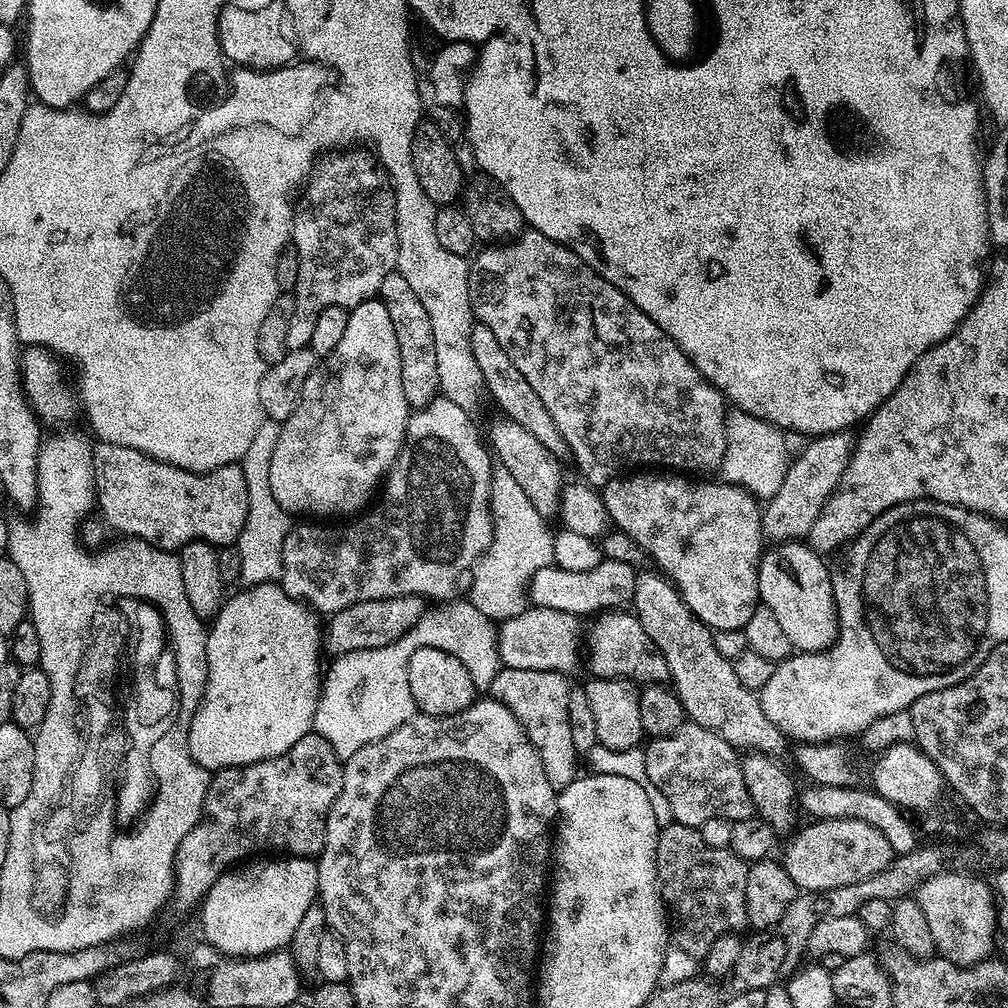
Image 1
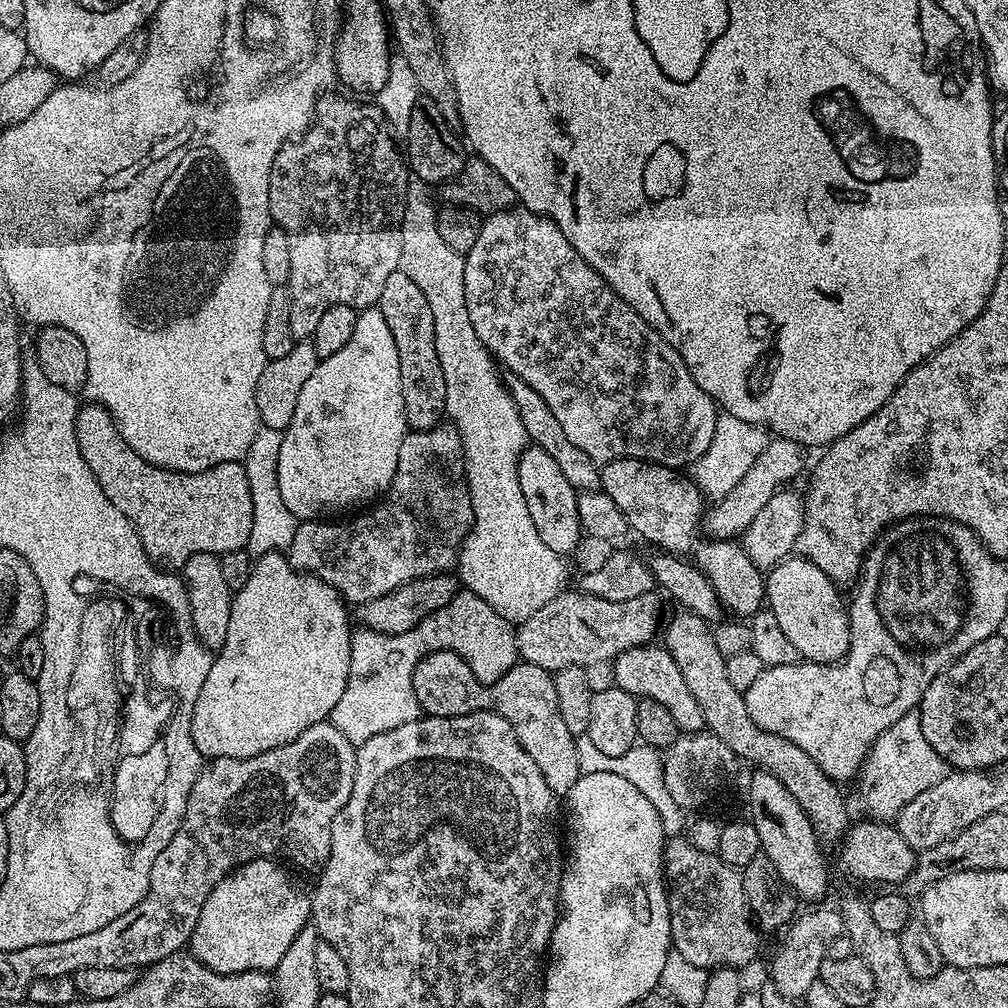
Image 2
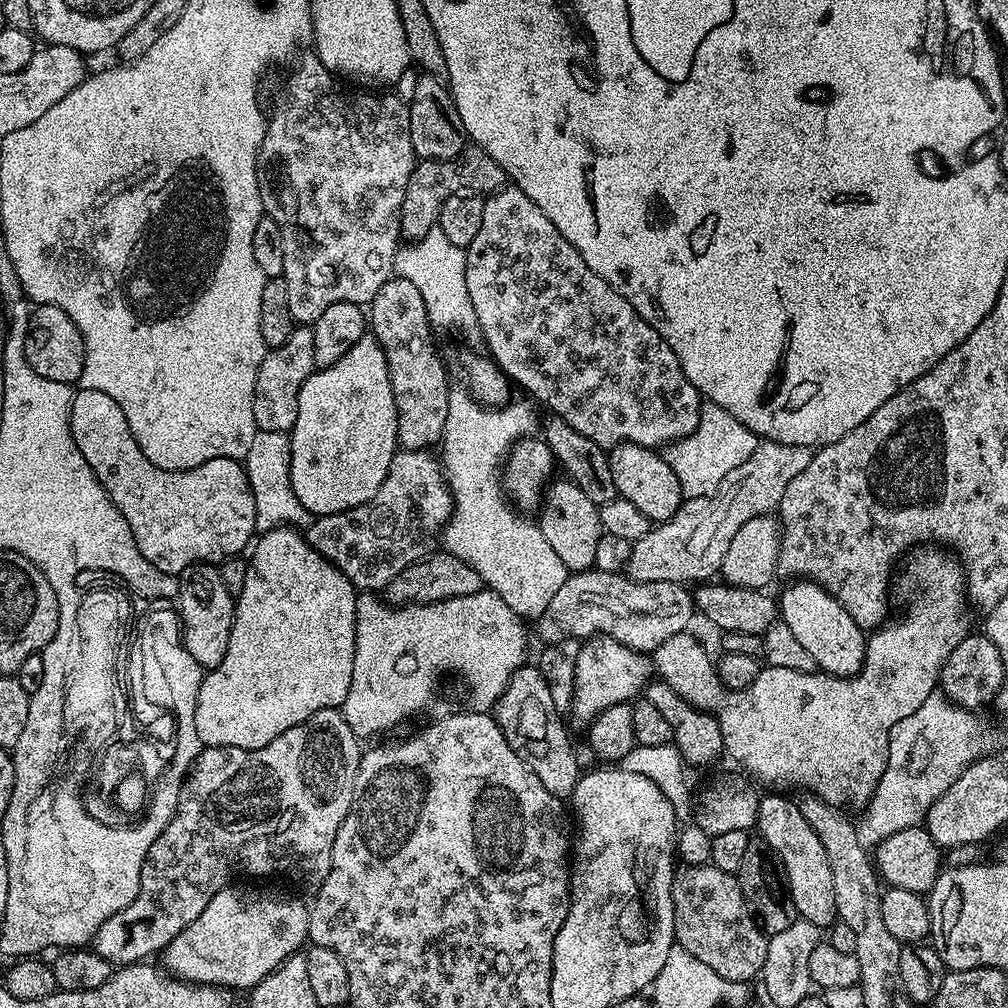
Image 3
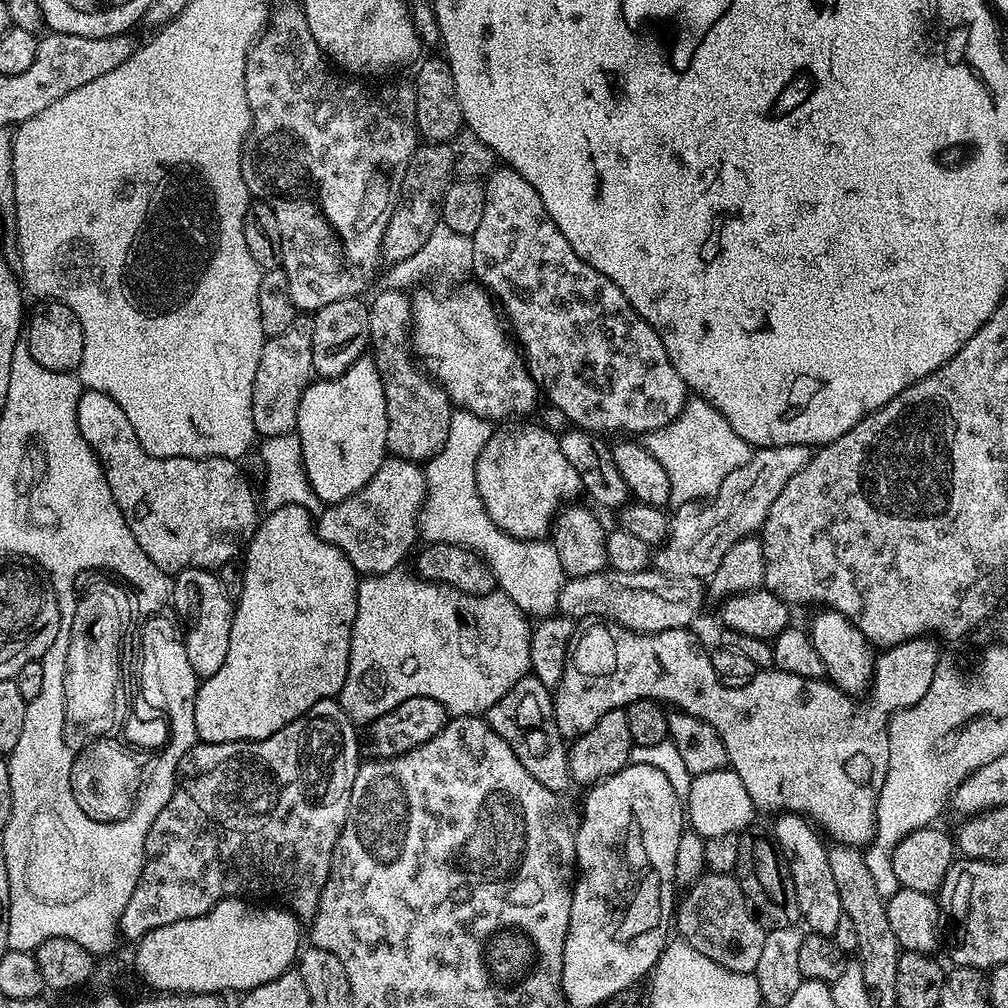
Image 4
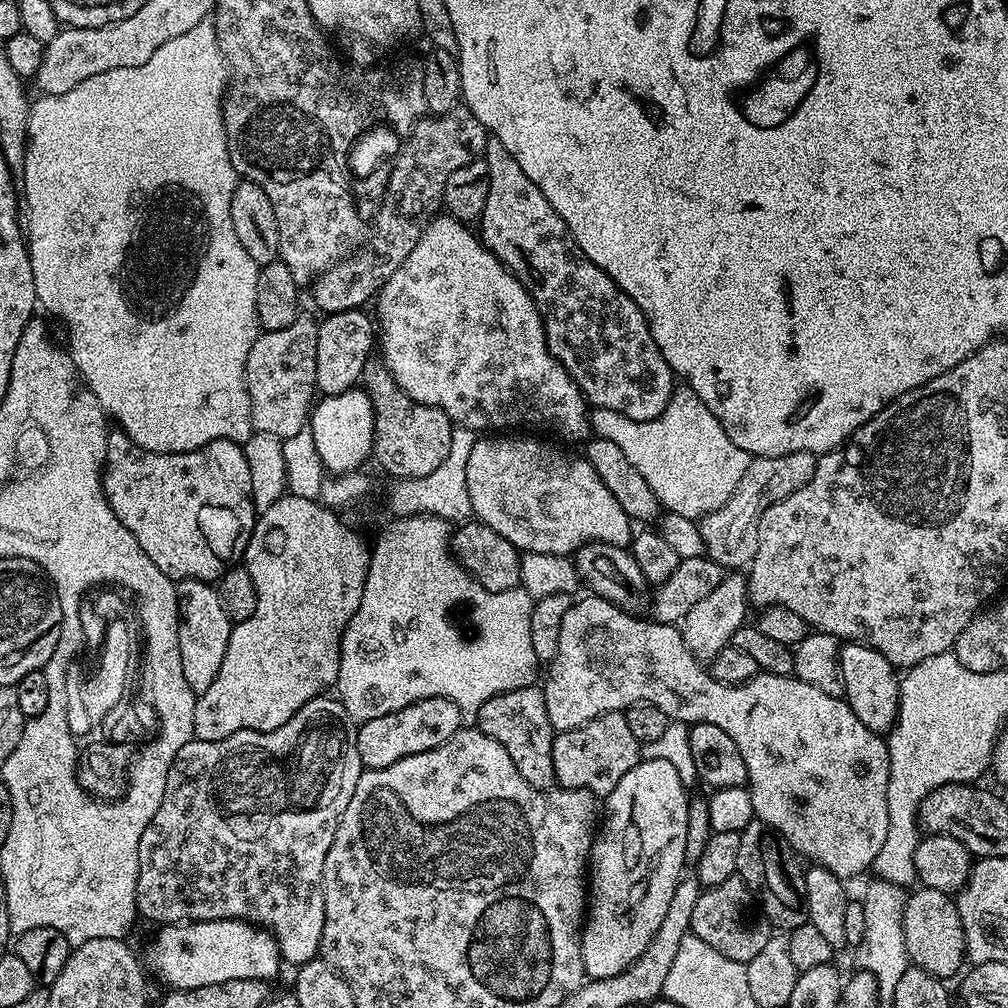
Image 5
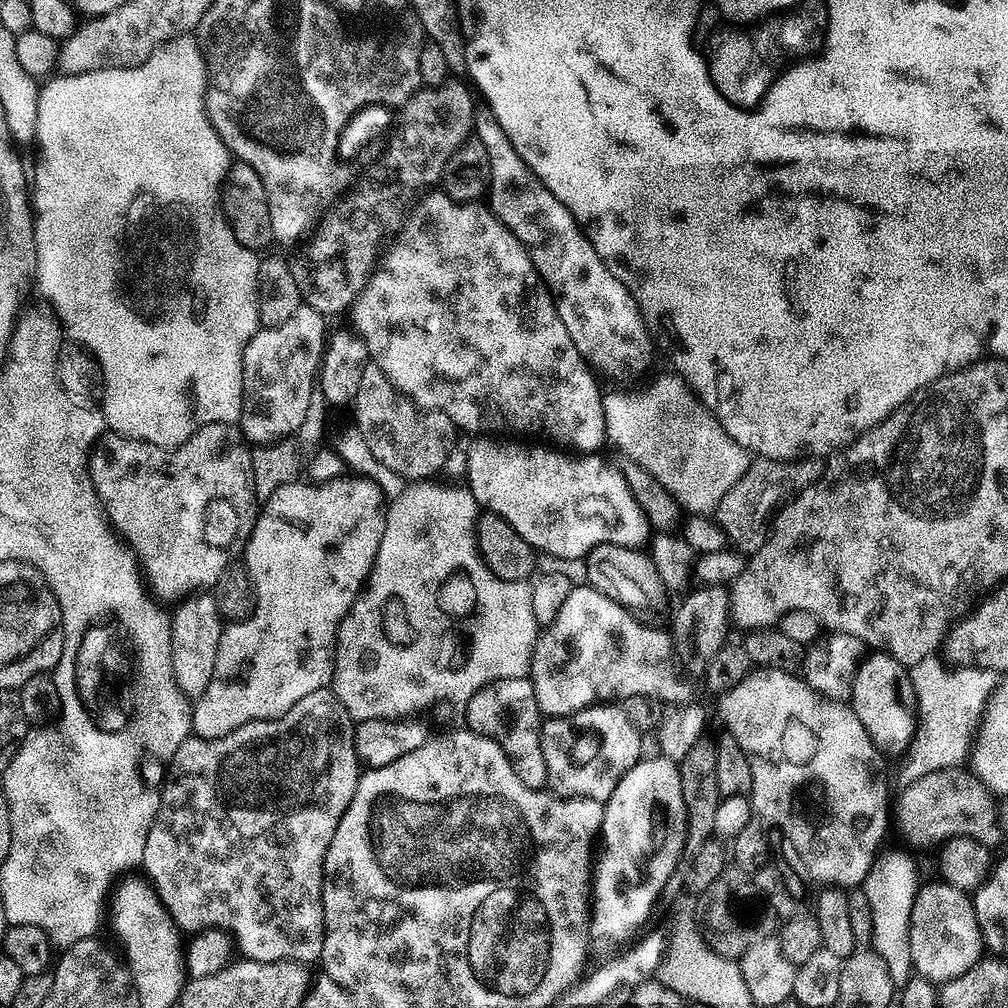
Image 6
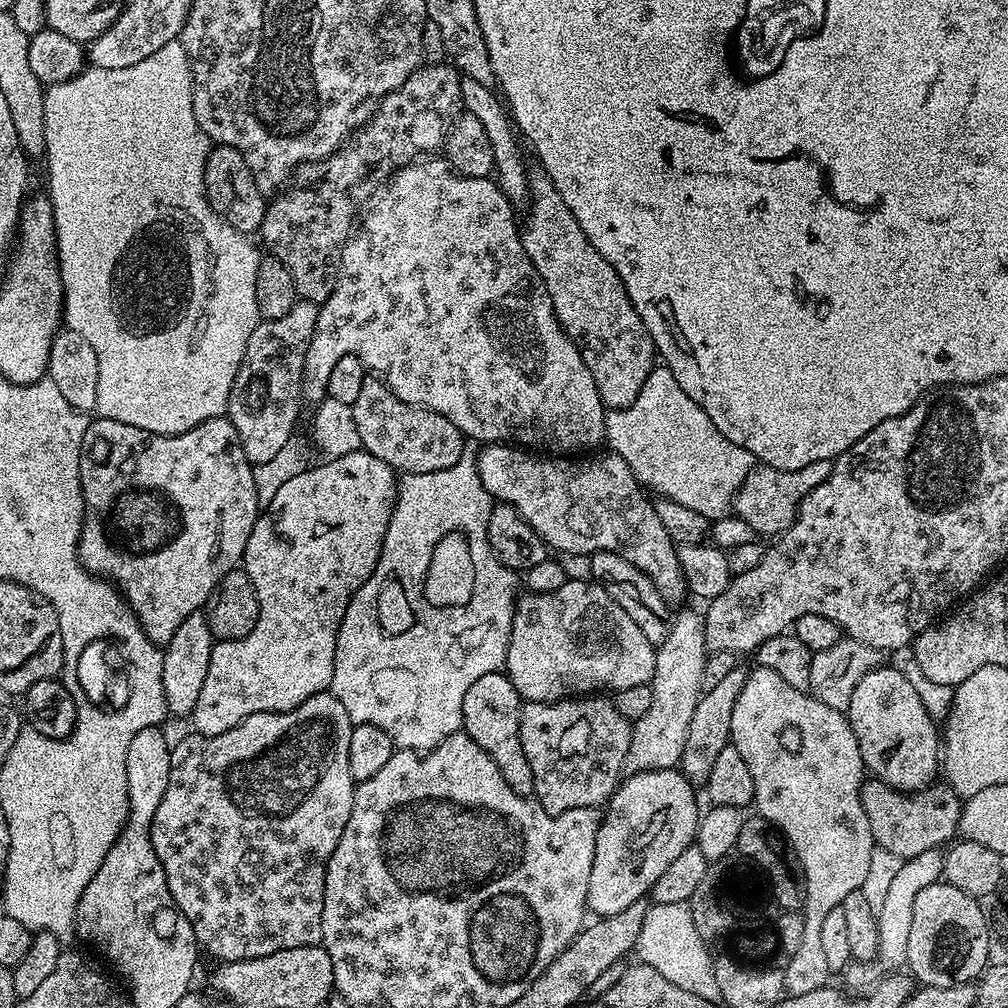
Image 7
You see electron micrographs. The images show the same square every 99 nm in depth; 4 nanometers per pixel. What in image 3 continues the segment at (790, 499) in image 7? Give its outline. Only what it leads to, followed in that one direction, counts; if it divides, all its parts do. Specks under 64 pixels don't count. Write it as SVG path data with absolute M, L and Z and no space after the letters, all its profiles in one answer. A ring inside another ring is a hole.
M766 440L757 443L754 454L742 462L742 466L734 466L726 478L716 487L711 496L694 496L685 499L680 508L669 520L657 523L649 527L648 533L643 538L635 541L632 546L632 553L626 565L626 575L629 580L641 584L642 582L674 582L685 586L695 585L697 582L708 582L719 573L722 566L722 558L726 554L734 534L750 518L767 516L775 513L782 502L782 494L786 494L786 486L810 466L810 458L813 449L806 446L794 446L793 444L779 444L773 440Z

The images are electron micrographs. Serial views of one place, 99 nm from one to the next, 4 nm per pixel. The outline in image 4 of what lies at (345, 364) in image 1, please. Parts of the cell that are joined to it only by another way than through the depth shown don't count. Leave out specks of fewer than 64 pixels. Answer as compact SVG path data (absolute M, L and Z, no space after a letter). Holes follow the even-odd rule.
M361 358L333 380L320 380L308 385L302 394L302 402L298 406L295 433L302 442L304 469L312 486L312 493L325 505L337 504L350 494L362 490L374 474L378 474L378 466L386 458L386 394L382 386L382 378L378 374L378 366L370 358Z

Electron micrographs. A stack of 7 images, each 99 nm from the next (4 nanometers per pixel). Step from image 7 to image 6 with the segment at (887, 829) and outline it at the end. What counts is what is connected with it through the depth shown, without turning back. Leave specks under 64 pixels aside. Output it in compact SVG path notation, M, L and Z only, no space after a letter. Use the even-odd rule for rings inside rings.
M957 766L919 776L918 779L905 783L905 788L897 796L895 793L894 828L900 831L900 836L909 844L909 849L935 849L955 836L969 836L989 846L995 846L1002 839L993 793L969 771L963 770L963 767Z

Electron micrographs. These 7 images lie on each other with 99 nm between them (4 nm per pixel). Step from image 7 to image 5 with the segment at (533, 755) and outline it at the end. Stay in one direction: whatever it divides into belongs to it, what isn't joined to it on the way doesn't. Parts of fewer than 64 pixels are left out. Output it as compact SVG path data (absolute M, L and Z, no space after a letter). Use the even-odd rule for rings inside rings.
M607 712L588 720L574 730L557 732L552 738L554 774L560 788L585 788L597 798L607 798L630 774L634 765L642 759L642 745L634 738L623 712Z

